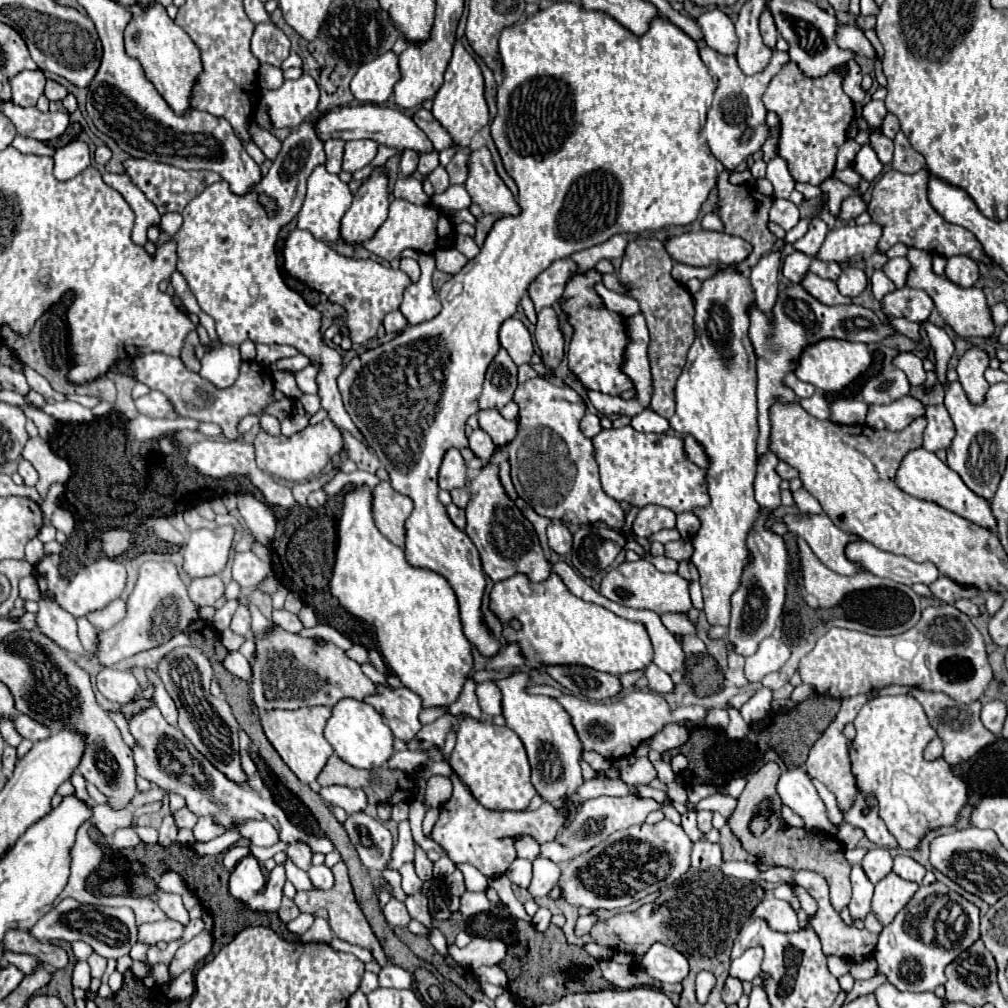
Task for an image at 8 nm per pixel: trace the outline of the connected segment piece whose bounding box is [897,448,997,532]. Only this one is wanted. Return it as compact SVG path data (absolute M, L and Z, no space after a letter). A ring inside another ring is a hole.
M917 448L917 450L911 450L903 462L901 462L901 468L897 472L897 486L901 490L905 490L907 494L915 496L915 498L921 498L921 500L929 500L929 502L935 502L991 532L997 530L997 520L991 512L991 504L989 500L977 496L973 490L969 490L965 486L965 482L961 480L961 476L957 472L953 472L945 462L941 462L933 452L927 452L925 448Z

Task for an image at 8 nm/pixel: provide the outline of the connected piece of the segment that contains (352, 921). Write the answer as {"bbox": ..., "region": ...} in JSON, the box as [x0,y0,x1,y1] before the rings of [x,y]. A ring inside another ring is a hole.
{"bbox":[293,862,389,966],"region":[[[345,862],[335,864],[331,870],[333,870],[333,876],[335,876],[333,888],[329,888],[329,890],[315,890],[315,888],[313,888],[313,890],[307,890],[307,892],[297,892],[295,898],[293,898],[293,902],[299,906],[301,912],[309,912],[309,914],[313,914],[317,908],[327,908],[327,912],[329,912],[329,924],[331,924],[333,934],[335,934],[337,938],[349,942],[349,944],[367,948],[367,950],[373,954],[373,958],[375,958],[381,966],[385,966],[389,960],[387,960],[387,956],[385,956],[385,952],[383,952],[379,940],[375,938],[373,930],[369,928],[369,922],[365,920],[365,916],[363,916],[363,912],[361,912],[357,900],[355,900],[355,894],[353,894],[349,876],[347,876],[347,866],[345,866]]]}

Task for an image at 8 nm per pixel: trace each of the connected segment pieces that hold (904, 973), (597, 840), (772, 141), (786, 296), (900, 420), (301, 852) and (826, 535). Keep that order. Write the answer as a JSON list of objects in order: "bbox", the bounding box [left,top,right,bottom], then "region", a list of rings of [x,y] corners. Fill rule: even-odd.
[{"bbox":[873,882,979,992],"region":[[[933,882],[929,886],[919,886],[917,894],[911,898],[911,902],[895,916],[895,920],[883,928],[883,932],[879,934],[879,942],[875,946],[873,958],[877,960],[881,972],[887,976],[887,982],[893,984],[897,990],[909,990],[909,992],[933,992],[937,986],[945,984],[945,966],[965,948],[969,948],[969,944],[973,944],[973,940],[979,938],[979,908],[971,902],[967,902],[963,896],[951,892],[945,884],[941,882]],[[937,894],[949,894],[953,896],[953,900],[963,908],[963,912],[967,914],[967,922],[965,922],[965,942],[959,942],[955,948],[943,948],[943,946],[935,946],[935,944],[925,944],[923,940],[909,936],[909,932],[905,930],[905,918],[909,918],[909,914],[913,912],[913,908],[919,906],[919,900],[925,900],[927,896],[937,896]]]},{"bbox":[539,794,661,864],"region":[[[633,794],[629,796],[623,796],[623,798],[611,798],[611,796],[601,796],[601,798],[593,798],[593,800],[587,800],[585,806],[573,816],[573,822],[563,828],[555,840],[551,842],[543,842],[539,848],[541,848],[541,854],[543,858],[549,858],[553,860],[555,864],[561,864],[565,860],[571,860],[587,850],[591,850],[593,846],[601,844],[609,834],[617,832],[617,830],[625,830],[629,828],[631,824],[643,824],[645,822],[645,816],[653,810],[659,810],[661,804],[657,804],[655,800],[651,798],[635,798]]]},{"bbox":[761,132,779,162],"region":[[[771,132],[769,138],[767,138],[767,142],[761,146],[765,162],[769,162],[769,160],[773,160],[773,156],[777,156],[777,142],[779,142],[779,134]]]},{"bbox":[749,284,891,456],"region":[[[791,284],[783,292],[779,292],[777,302],[773,306],[773,318],[775,322],[771,324],[767,314],[763,314],[757,306],[749,310],[749,338],[755,348],[757,356],[757,406],[759,406],[759,440],[757,440],[757,456],[765,456],[769,450],[769,408],[773,402],[795,402],[797,396],[787,390],[783,384],[783,378],[787,372],[793,372],[799,366],[801,352],[825,338],[839,338],[839,340],[849,340],[849,342],[881,342],[883,338],[891,336],[891,328],[887,324],[881,324],[879,318],[857,304],[849,306],[827,306],[821,304],[817,298],[813,298],[801,284]]]},{"bbox":[867,396,925,430],"region":[[[903,396],[885,406],[869,406],[867,424],[877,430],[903,430],[919,416],[925,416],[925,404],[913,396]]]},{"bbox":[285,844,311,870],"region":[[[287,844],[285,854],[289,856],[289,860],[297,868],[309,870],[309,866],[311,866],[311,852],[309,852],[309,848],[305,848],[305,844]]]},{"bbox":[783,514,863,576],"region":[[[787,514],[783,522],[791,532],[809,544],[809,548],[827,568],[835,570],[837,574],[855,576],[863,570],[859,562],[851,562],[845,556],[845,546],[857,542],[859,536],[837,528],[827,514]]]}]

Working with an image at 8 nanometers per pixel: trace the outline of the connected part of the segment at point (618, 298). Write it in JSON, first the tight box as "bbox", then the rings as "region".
{"bbox":[595,282,641,318],"region":[[[602,282],[595,285],[595,290],[605,302],[606,308],[613,312],[621,314],[626,318],[641,312],[636,300],[633,300],[633,298],[627,295],[608,290]]]}

